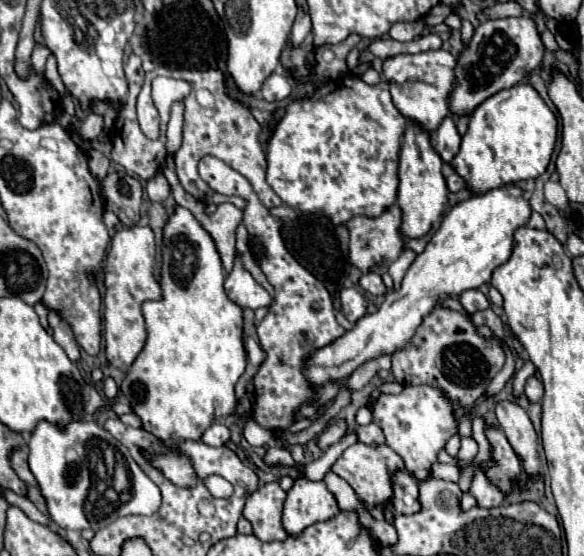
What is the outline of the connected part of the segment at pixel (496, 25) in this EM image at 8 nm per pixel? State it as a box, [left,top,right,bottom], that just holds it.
[449,16,545,118]

